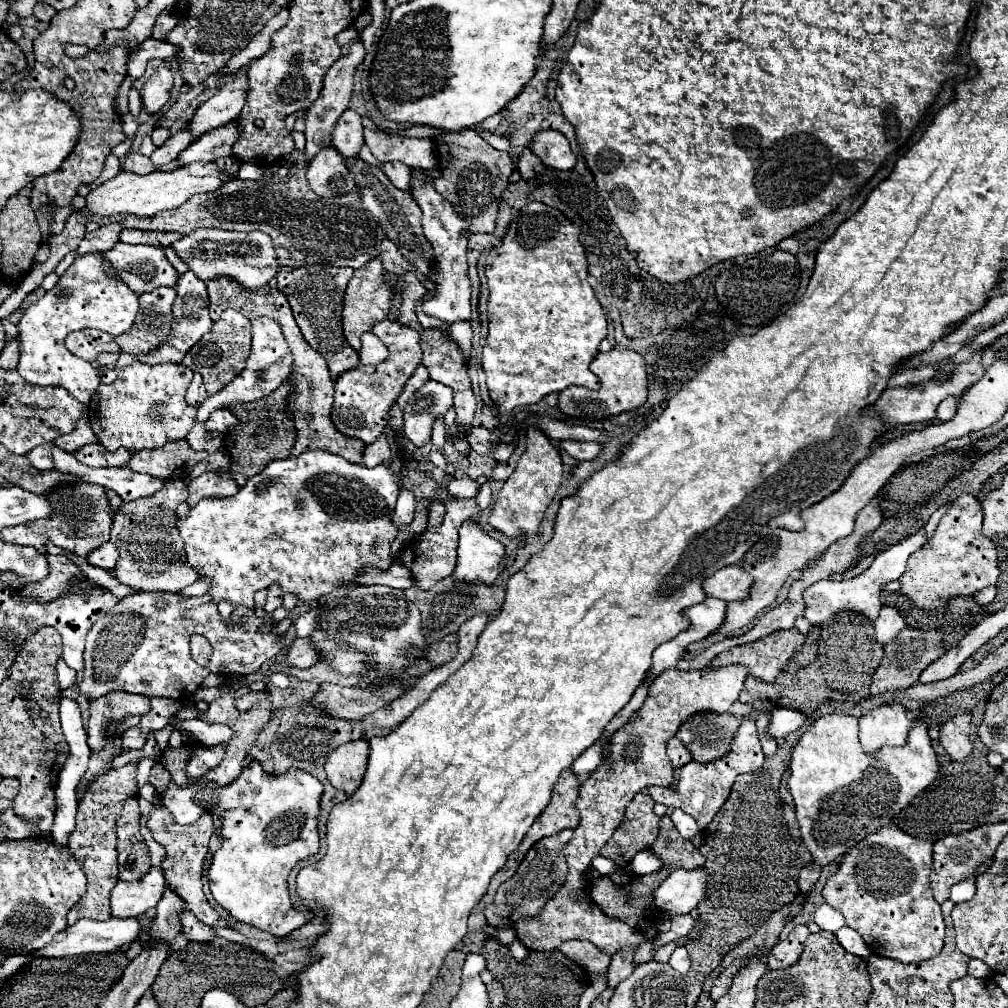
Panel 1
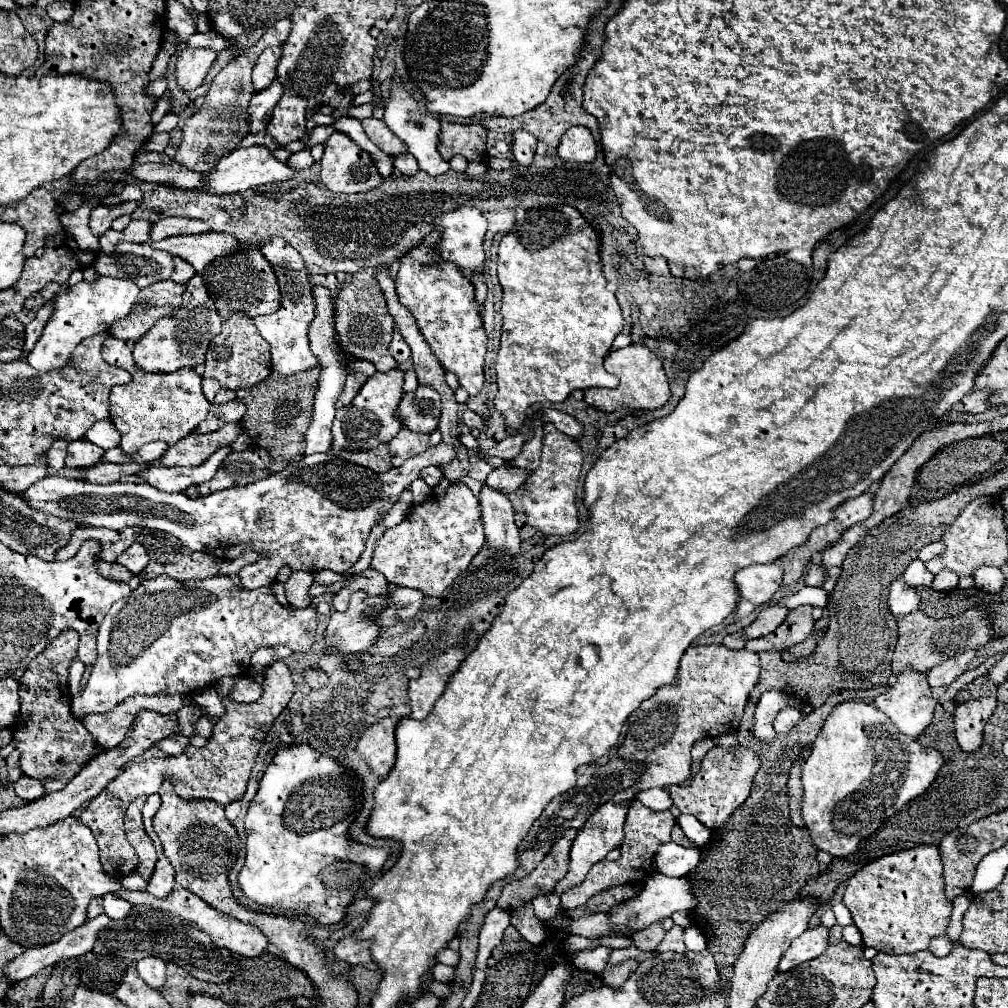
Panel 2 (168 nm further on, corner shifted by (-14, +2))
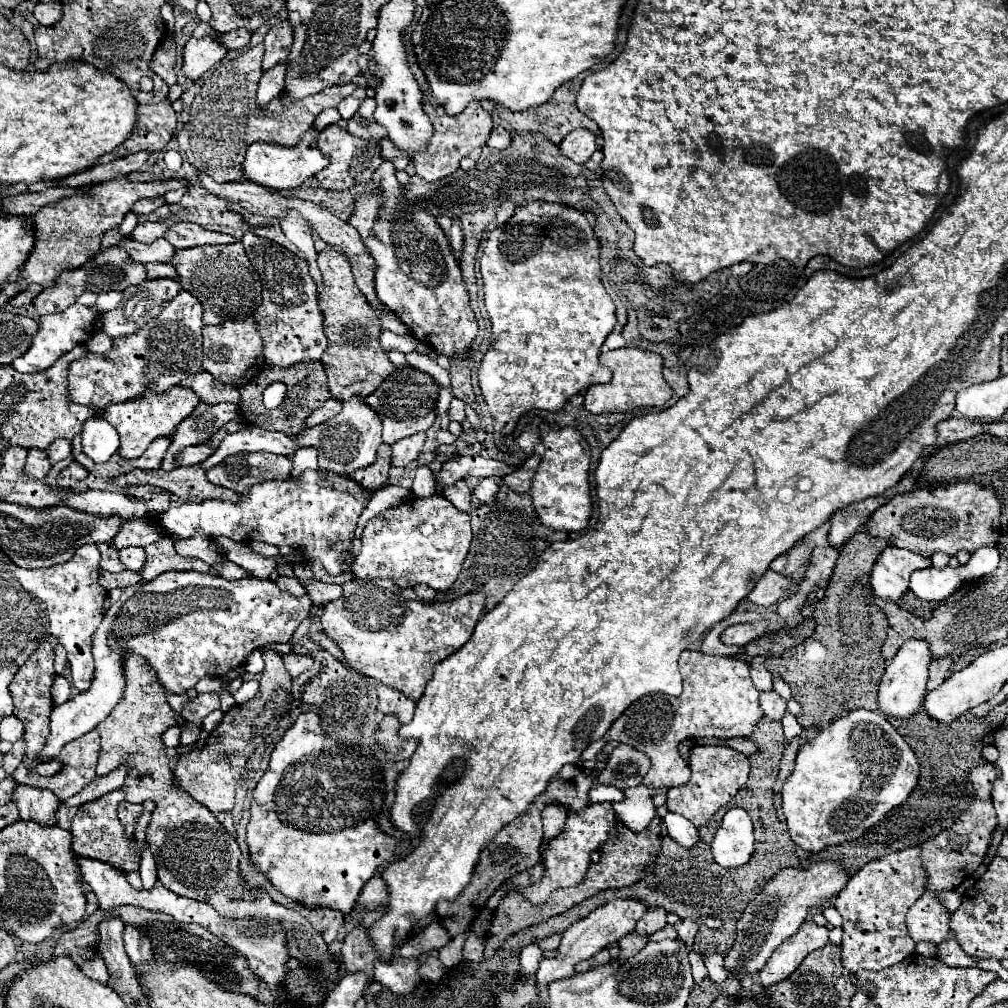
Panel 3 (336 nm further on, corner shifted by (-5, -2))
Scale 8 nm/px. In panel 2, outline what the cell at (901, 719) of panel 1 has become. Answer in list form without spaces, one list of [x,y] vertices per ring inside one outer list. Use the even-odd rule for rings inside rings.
[[[904,669],[902,673],[890,679],[886,691],[876,697],[874,705],[884,715],[888,715],[904,735],[910,735],[912,739],[916,739],[930,725],[934,707],[938,705],[938,697],[932,693],[932,687],[926,681],[926,673],[920,673],[916,669]]]

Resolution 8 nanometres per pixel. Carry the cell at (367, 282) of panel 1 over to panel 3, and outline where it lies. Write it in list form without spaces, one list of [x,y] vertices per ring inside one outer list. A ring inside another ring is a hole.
[[[321,251],[319,269],[323,273],[323,281],[327,287],[319,307],[325,317],[323,327],[329,339],[329,345],[321,357],[321,363],[325,365],[329,377],[329,391],[333,397],[341,401],[353,395],[367,397],[369,393],[373,393],[373,389],[377,389],[377,385],[381,385],[381,381],[389,377],[389,373],[395,371],[393,363],[379,345],[379,317],[375,309],[367,303],[365,295],[357,289],[351,273],[351,263],[347,257],[339,255],[337,251]]]

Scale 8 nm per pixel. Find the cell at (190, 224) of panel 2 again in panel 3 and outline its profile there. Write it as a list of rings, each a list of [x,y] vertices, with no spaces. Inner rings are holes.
[[[175,223],[167,229],[165,239],[171,241],[171,245],[175,245],[177,249],[189,249],[195,245],[217,245],[217,243],[233,243],[235,239],[225,235],[225,233],[217,233],[217,231],[207,231],[197,223]]]

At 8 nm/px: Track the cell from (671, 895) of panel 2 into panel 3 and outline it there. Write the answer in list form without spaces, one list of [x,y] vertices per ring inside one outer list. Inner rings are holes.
[[[615,899],[609,901],[601,907],[597,907],[595,911],[591,911],[585,919],[577,921],[573,927],[567,929],[567,933],[561,939],[559,945],[559,955],[555,959],[543,959],[541,967],[537,971],[537,995],[543,1003],[549,1003],[549,983],[557,981],[557,979],[567,979],[575,975],[575,965],[583,959],[589,959],[591,955],[599,953],[601,949],[605,949],[607,945],[617,943],[621,937],[629,935],[635,931],[635,923],[649,911],[649,905],[645,905],[643,901],[635,901],[635,899]]]

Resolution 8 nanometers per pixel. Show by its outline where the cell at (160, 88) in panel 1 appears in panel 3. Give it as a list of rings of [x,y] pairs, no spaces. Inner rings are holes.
[[[191,37],[183,49],[183,75],[189,81],[201,79],[207,71],[215,67],[217,61],[225,57],[227,49],[211,37]]]

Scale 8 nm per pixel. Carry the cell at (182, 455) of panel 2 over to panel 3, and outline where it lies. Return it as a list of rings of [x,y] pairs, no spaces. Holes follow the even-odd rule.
[[[219,429],[213,435],[213,439],[209,439],[207,443],[191,445],[191,447],[183,449],[181,453],[177,453],[177,465],[199,465],[201,461],[205,461],[217,449],[217,445],[221,443],[221,437],[225,437],[225,435],[227,435],[227,431]]]

